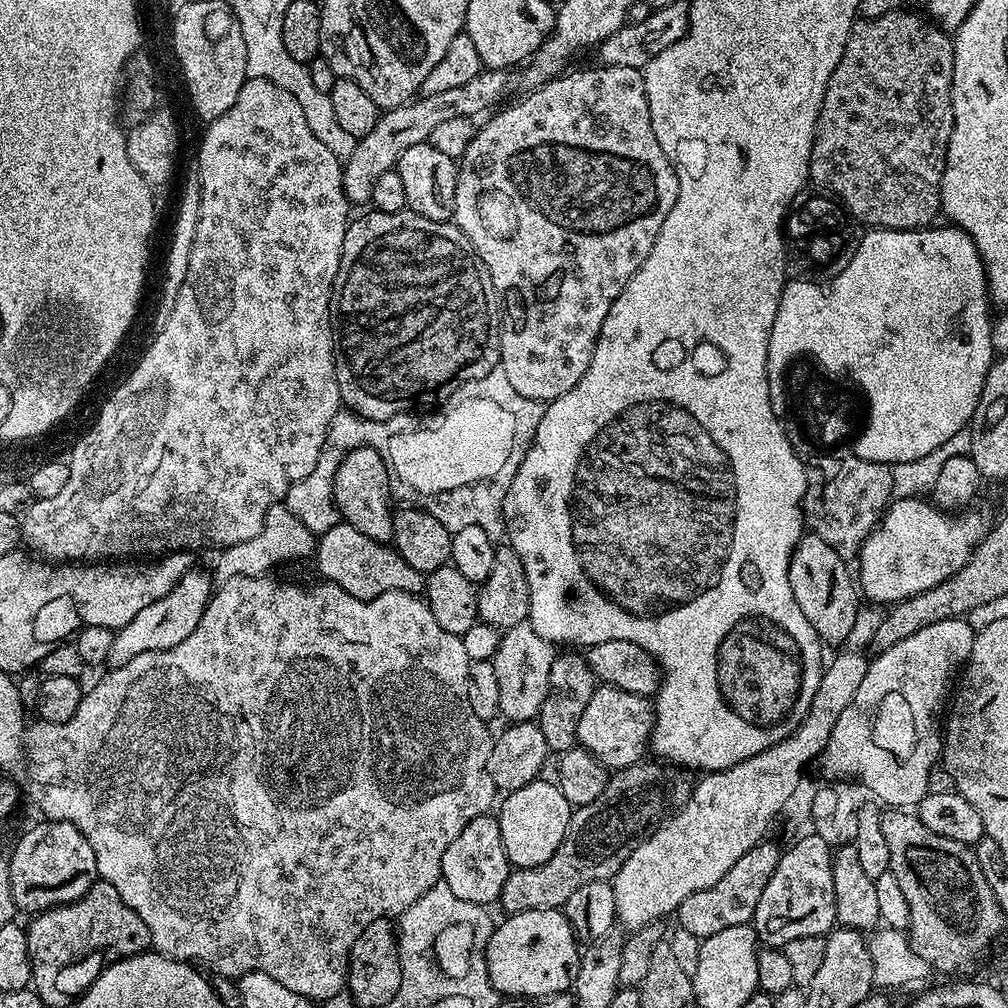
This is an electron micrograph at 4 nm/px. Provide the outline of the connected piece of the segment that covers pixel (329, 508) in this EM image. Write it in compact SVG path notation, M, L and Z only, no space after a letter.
M499 366L490 370L486 378L478 378L461 384L452 393L450 403L452 403L452 408L446 409L445 412L436 412L433 416L420 416L417 420L407 420L409 417L401 414L393 416L391 420L381 422L366 420L351 410L337 412L326 434L324 448L320 451L318 466L314 466L314 470L305 480L298 482L288 491L286 503L294 514L294 518L298 518L302 526L306 526L311 532L317 534L323 534L326 530L341 523L340 511L332 502L334 474L340 465L341 456L365 446L380 451L380 455L387 460L389 469L399 483L401 480L402 483L409 484L422 494L442 487L456 487L456 484L481 479L483 476L491 475L494 471L502 474L502 482L507 486L514 478L520 463L524 461L524 455L531 448L532 441L536 438L538 422L542 422L545 405L539 400L522 398L522 394L518 394L518 390L514 390L513 384L506 378L506 370L502 370Z

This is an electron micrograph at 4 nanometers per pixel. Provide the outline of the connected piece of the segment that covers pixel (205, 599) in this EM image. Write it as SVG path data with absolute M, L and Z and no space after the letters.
M199 570L187 572L168 594L162 594L162 598L146 606L146 610L138 610L138 614L134 614L134 618L130 618L130 622L126 622L126 626L122 626L116 632L114 646L110 646L107 667L114 669L130 662L130 658L138 654L170 650L170 646L178 646L178 642L186 642L186 637L194 634L194 626L198 626L212 598L214 580L209 573L208 576Z

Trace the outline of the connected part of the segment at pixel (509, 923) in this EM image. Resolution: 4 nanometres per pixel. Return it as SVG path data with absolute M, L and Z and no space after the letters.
M558 908L550 910L526 910L511 913L507 918L495 925L492 937L484 951L484 961L488 967L488 977L497 993L508 998L531 998L549 996L555 992L568 992L576 983L578 966L580 965L581 945L573 932L570 922Z

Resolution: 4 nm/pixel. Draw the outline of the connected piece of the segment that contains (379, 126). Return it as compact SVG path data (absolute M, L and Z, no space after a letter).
M484 68L462 86L453 86L450 90L442 90L439 94L429 96L420 94L402 106L381 111L374 130L358 140L354 146L354 154L343 161L342 186L349 205L367 205L371 201L376 179L393 171L398 158L402 158L402 154L405 150L410 150L410 146L427 142L430 134L434 134L434 126L447 122L449 118L480 118L491 113L501 103L499 100L508 88L508 76L507 71L499 68Z

